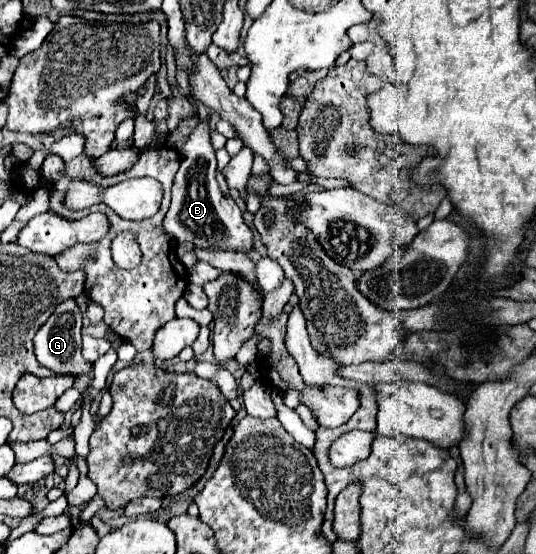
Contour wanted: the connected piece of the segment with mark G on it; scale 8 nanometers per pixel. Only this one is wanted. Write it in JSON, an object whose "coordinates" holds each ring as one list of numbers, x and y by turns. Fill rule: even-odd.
{"coordinates":[[69,298,55,308,55,314,35,334,35,356,39,364,57,374,69,374,69,376,81,376,89,372,91,362,87,362,81,356,81,318,83,318,81,308,75,302,75,298]]}

